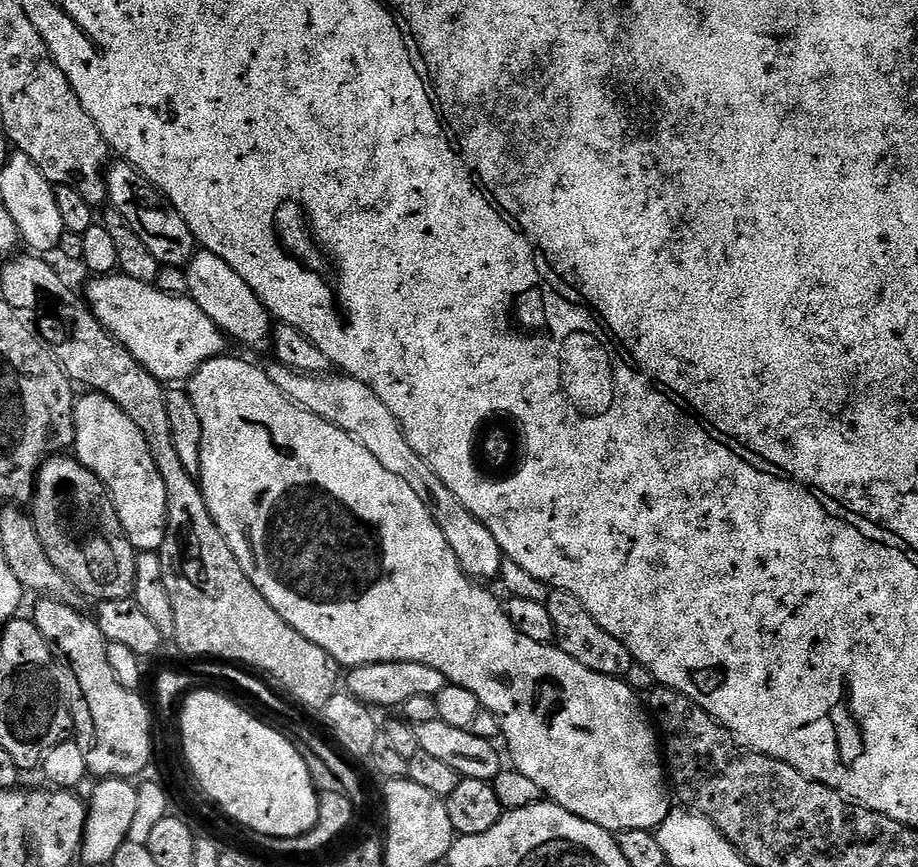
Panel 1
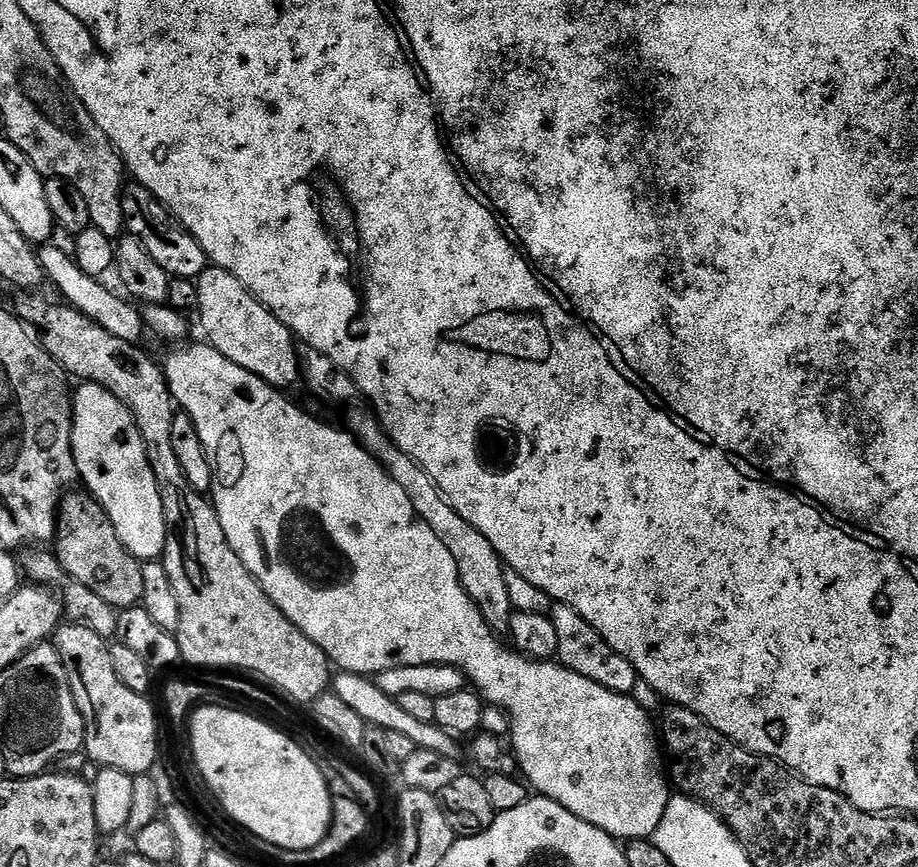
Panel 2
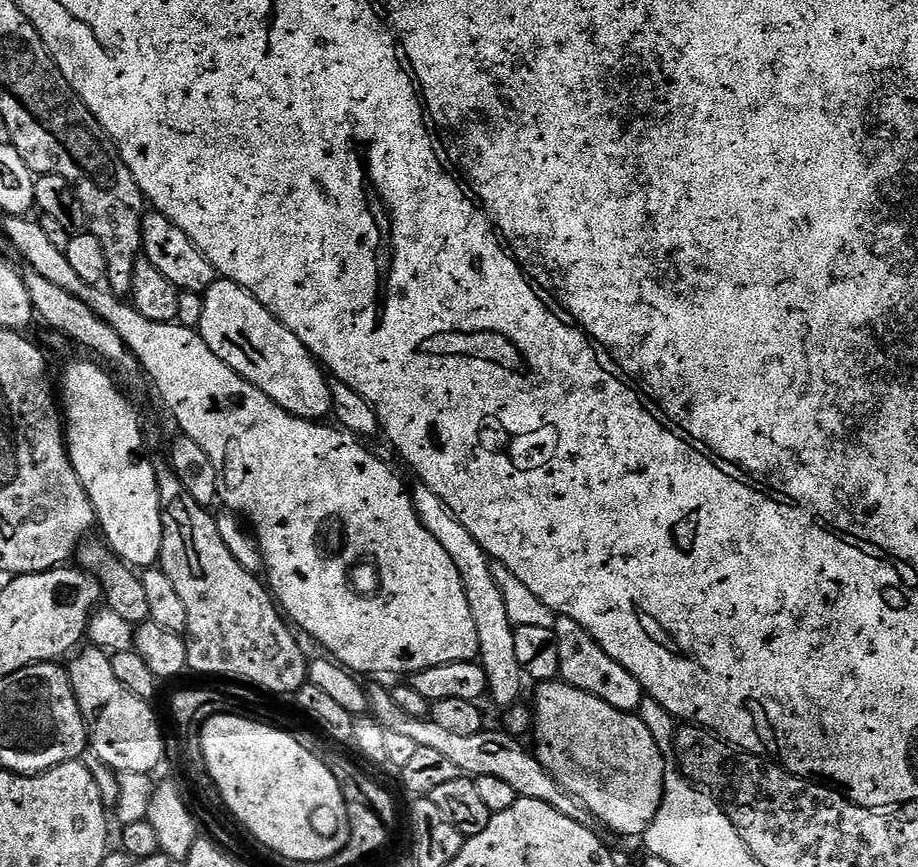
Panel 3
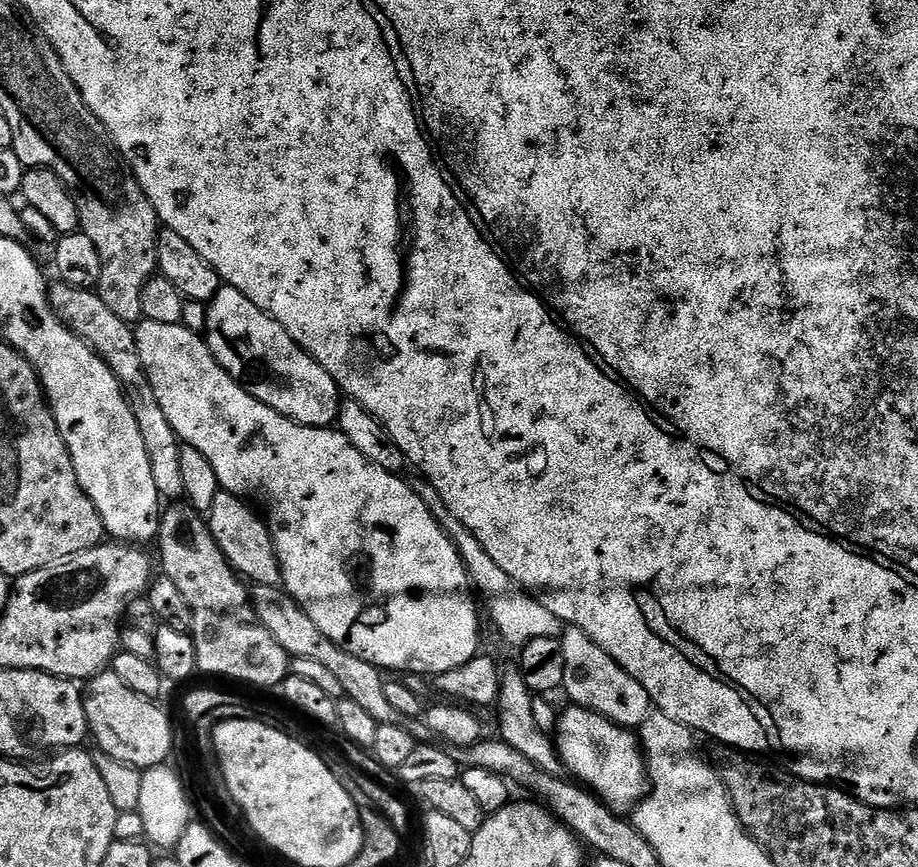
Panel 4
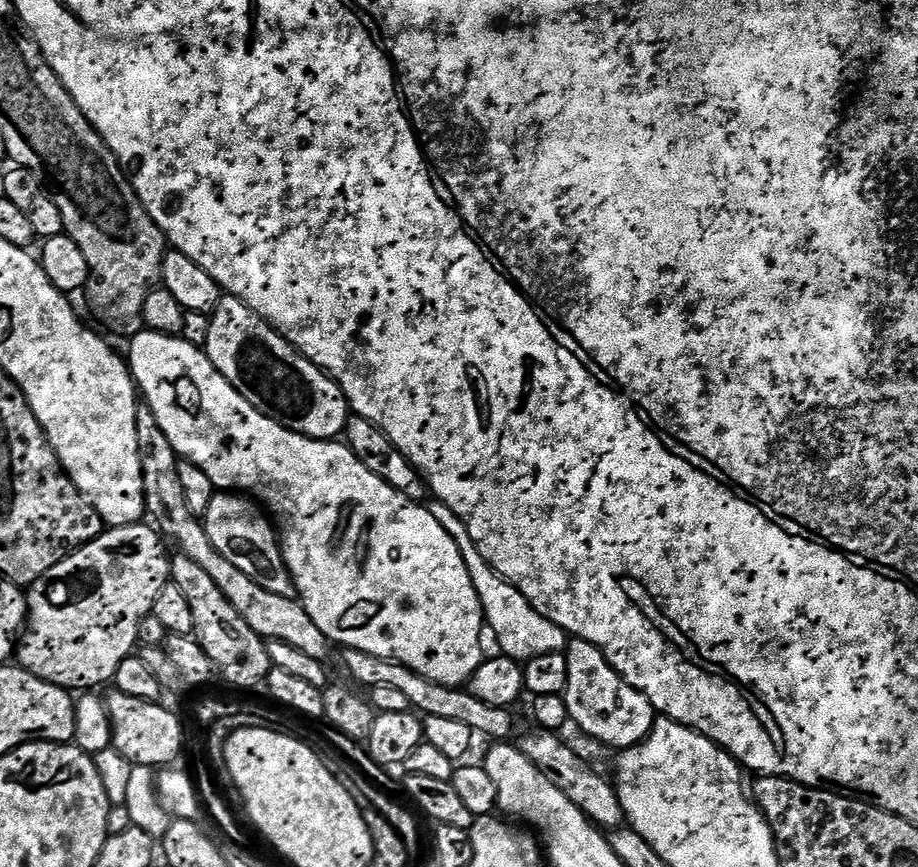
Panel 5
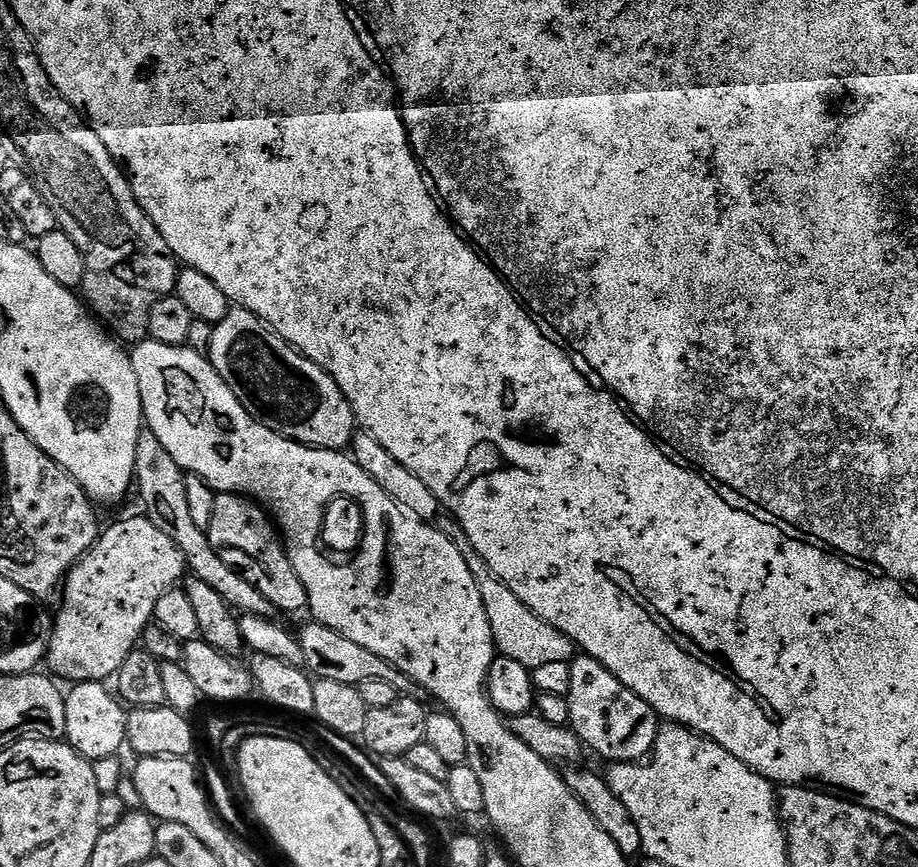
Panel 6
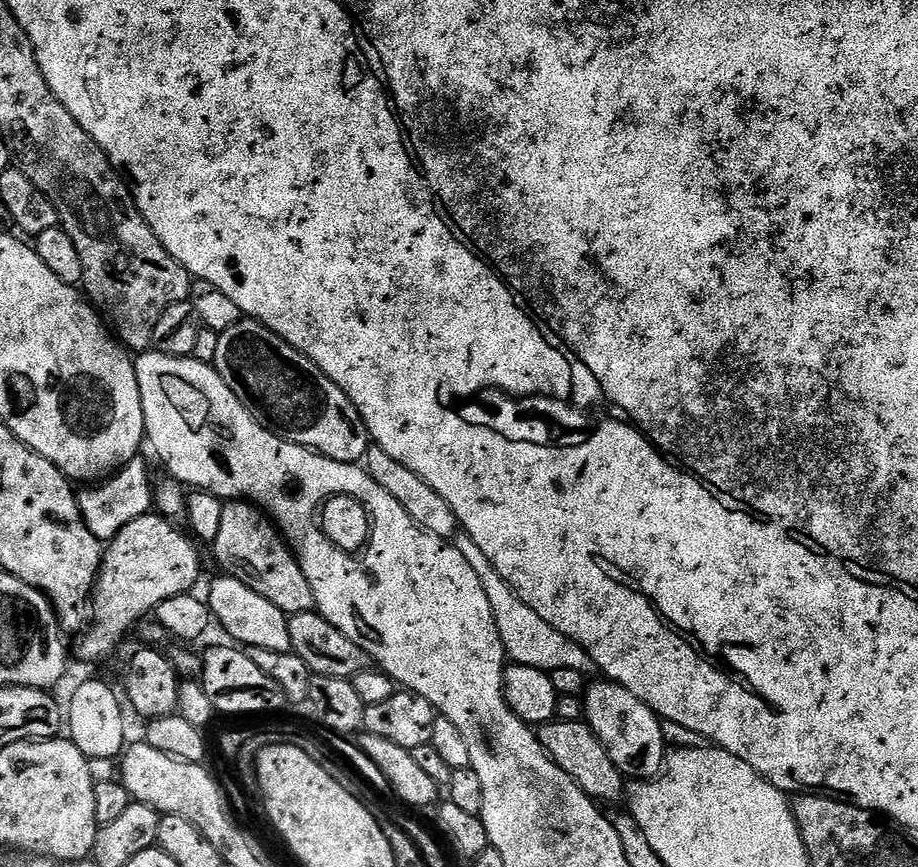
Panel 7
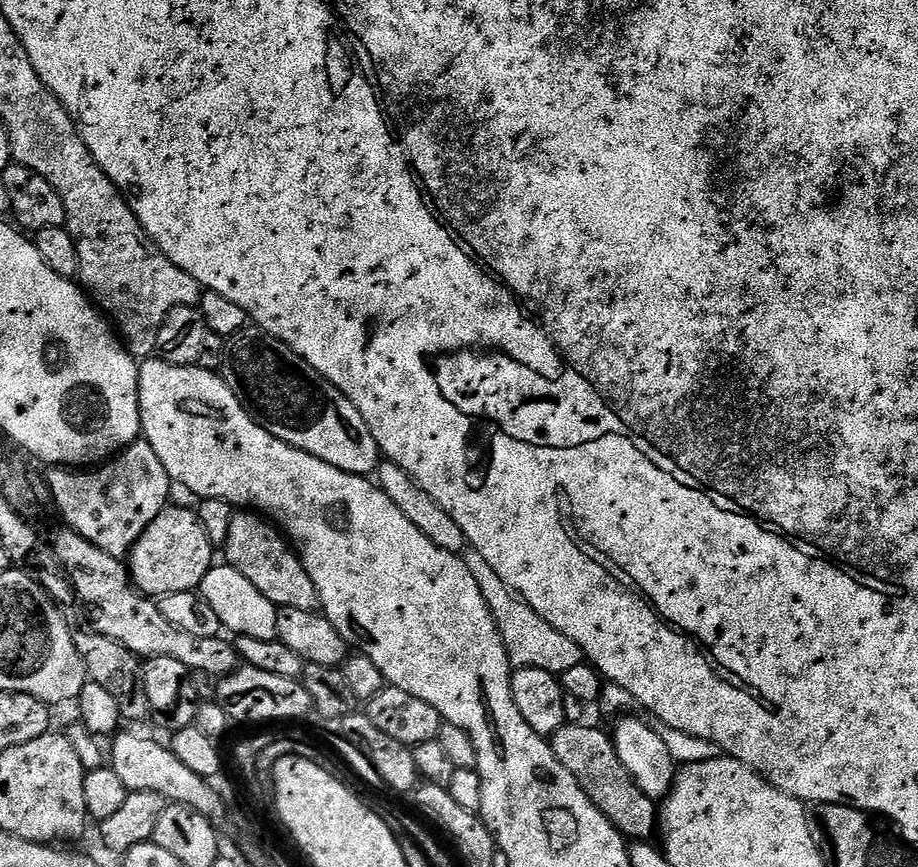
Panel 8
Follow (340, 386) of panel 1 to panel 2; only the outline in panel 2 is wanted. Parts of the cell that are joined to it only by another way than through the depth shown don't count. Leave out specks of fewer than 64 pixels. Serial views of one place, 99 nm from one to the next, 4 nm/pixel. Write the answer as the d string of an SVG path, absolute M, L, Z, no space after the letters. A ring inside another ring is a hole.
M371 411L368 412L356 412L349 418L347 427L352 435L384 465L384 469L391 474L394 482L398 482L398 486L406 490L406 498L410 498L417 517L423 520L426 526L430 526L430 530L434 530L434 534L442 538L446 550L454 554L454 562L458 566L462 586L468 597L478 606L482 618L486 618L492 631L497 634L507 633L514 609L510 602L510 590L506 590L504 561L496 553L494 546L486 542L484 535L474 530L474 526L470 526L470 522L466 522L466 518L462 518L462 514L458 514L454 506L450 506L447 496L430 478L430 474L426 474L426 470L418 466L418 462L411 460L401 448L396 447L392 437L384 431L379 419Z

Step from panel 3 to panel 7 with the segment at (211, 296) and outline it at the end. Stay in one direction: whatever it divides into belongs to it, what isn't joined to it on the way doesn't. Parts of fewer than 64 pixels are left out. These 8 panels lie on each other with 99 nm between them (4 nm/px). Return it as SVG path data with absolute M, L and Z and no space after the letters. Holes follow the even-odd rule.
M241 318L230 330L220 333L218 338L218 354L215 370L234 390L234 398L242 402L242 406L263 428L270 430L275 436L281 436L303 448L321 452L326 458L334 458L338 462L354 464L363 461L370 447L370 437L358 410L342 394L342 390L310 358L306 358L294 346L287 344L278 334L271 332L256 320Z

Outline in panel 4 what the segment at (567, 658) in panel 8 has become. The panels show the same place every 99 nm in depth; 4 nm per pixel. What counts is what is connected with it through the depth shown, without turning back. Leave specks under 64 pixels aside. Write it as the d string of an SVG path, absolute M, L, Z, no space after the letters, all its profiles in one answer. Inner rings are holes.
M448 518L443 521L442 527L456 545L456 549L460 551L460 557L464 560L471 583L479 595L480 592L484 595L484 600L488 603L488 616L492 619L497 634L506 643L513 644L513 649L519 650L526 642L534 642L534 638L557 638L563 633L566 627L564 621L550 614L546 606L539 604L523 588L516 587L515 582L506 574L506 570L502 570L490 558L490 554L486 554L486 550L482 550L478 538L474 538L474 534L470 534L470 530L462 526L462 522Z

